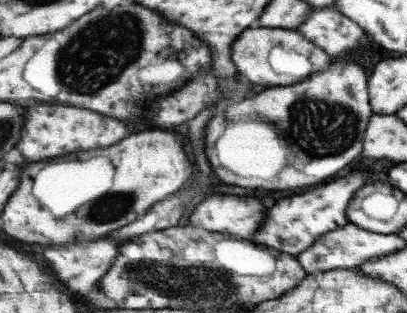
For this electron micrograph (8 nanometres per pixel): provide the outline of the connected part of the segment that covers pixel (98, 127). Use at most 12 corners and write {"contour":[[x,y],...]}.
{"contour":[[51,102],[27,108],[27,160],[113,146],[121,120]]}

